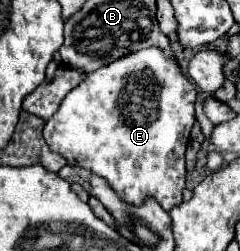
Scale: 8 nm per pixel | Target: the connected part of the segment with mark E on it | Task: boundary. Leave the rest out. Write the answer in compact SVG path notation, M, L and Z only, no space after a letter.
M147 47L145 51L137 51L133 55L125 55L93 73L89 73L73 91L69 91L69 95L65 95L65 99L61 101L61 107L59 111L45 123L45 129L43 129L43 137L47 141L47 145L51 147L51 151L59 153L67 163L75 165L75 167L83 167L83 169L89 169L91 173L103 177L109 187L121 197L121 201L125 201L127 205L141 205L147 197L153 197L159 201L159 205L165 209L165 211L171 211L175 205L179 205L183 201L183 189L185 189L185 149L187 149L187 143L191 139L191 127L195 125L195 97L197 97L197 89L193 87L191 79L187 75L183 75L181 71L181 65L175 57L167 57L165 51L161 51L159 47Z

